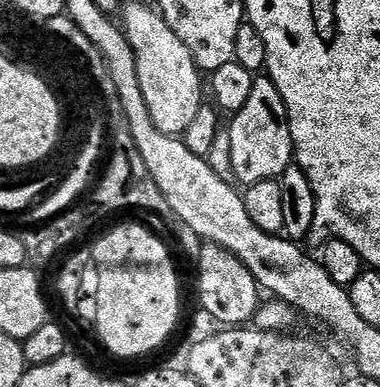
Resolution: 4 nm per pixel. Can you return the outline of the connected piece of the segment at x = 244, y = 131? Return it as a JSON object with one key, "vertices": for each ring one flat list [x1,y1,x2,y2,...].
{"vertices":[[253,77,246,104,242,104,237,114,231,115,229,122,232,123,227,123,226,129,230,136,231,177,241,187,247,188,262,180,275,182,284,175,288,166,293,165,294,151,286,104,282,104,282,96,278,96,278,88,274,88,271,78]]}

